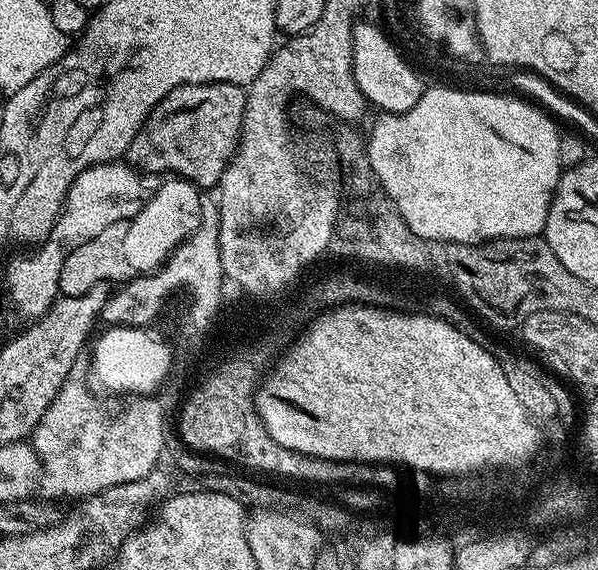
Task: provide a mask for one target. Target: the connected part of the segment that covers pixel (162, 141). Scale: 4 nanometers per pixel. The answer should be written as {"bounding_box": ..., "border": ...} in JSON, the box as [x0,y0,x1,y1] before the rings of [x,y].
{"bounding_box":[128,82,246,188],"border":[[[226,82],[176,86],[149,114],[129,145],[128,161],[138,171],[176,176],[198,188],[216,187],[237,150],[246,91]]]}

